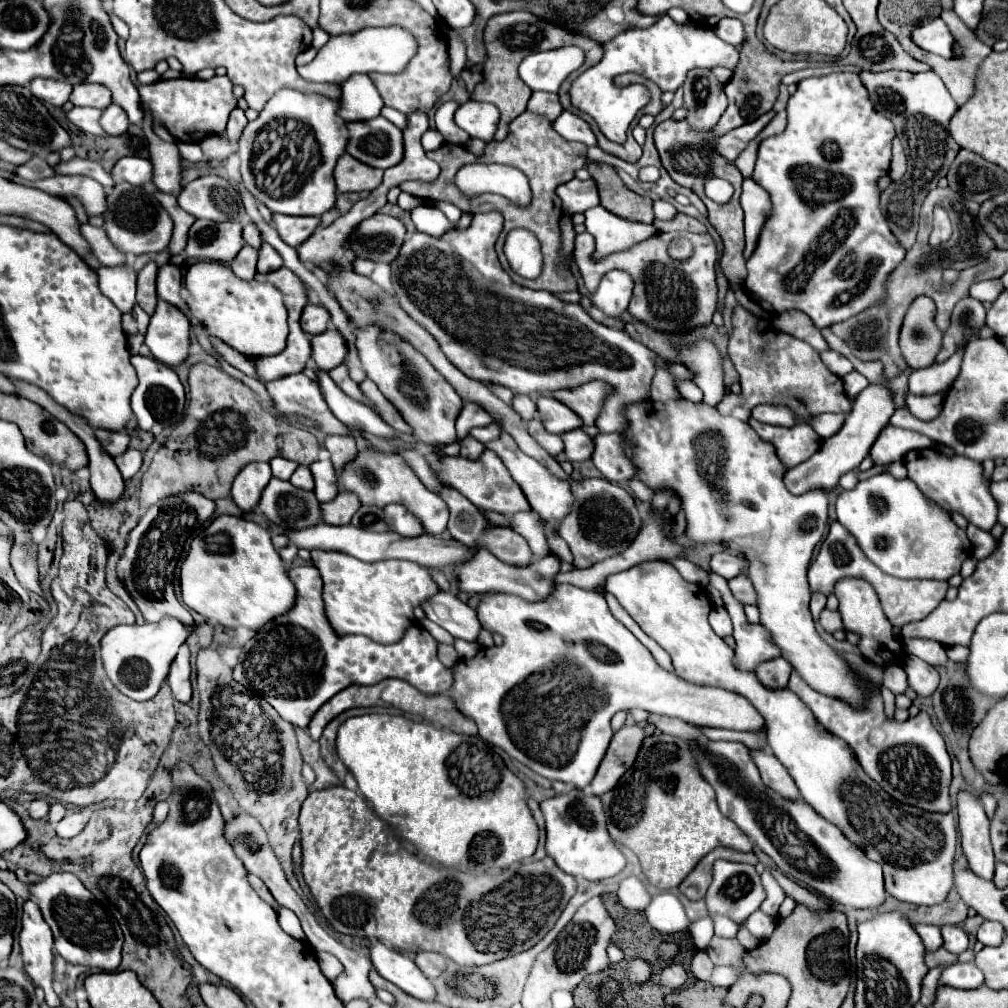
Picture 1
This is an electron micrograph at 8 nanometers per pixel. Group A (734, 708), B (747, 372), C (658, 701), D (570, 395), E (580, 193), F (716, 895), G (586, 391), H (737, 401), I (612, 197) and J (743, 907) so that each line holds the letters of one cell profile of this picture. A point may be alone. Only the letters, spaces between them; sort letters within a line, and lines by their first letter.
A C
B H
D G
E
F J
I

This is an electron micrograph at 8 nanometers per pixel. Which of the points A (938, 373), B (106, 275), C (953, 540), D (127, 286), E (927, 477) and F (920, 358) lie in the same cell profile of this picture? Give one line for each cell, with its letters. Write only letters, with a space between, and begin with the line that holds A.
A
B D
C
E
F

